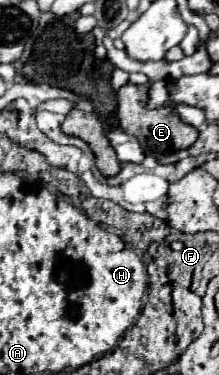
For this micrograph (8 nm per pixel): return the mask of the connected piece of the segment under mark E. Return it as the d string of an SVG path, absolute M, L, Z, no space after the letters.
M150 81L144 83L144 85L124 85L122 89L118 89L118 121L120 121L120 129L134 135L140 145L142 145L142 151L146 155L152 155L156 159L164 157L164 155L170 155L174 151L180 151L180 149L186 149L190 147L196 139L198 139L198 131L190 125L184 125L180 121L180 117L174 113L172 107L160 107L160 109L148 109L146 103L148 103L148 91L150 91Z

